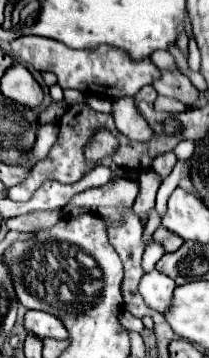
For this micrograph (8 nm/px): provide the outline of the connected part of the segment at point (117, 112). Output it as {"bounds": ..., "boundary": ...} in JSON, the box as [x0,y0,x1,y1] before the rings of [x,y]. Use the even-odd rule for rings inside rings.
{"bounds":[111,97,153,141],"boundary":[[[133,97],[115,99],[111,115],[115,119],[115,127],[123,135],[127,135],[129,139],[135,139],[135,141],[147,141],[147,139],[151,139],[153,131],[147,125],[147,121],[141,117],[141,113],[135,109]]]}

